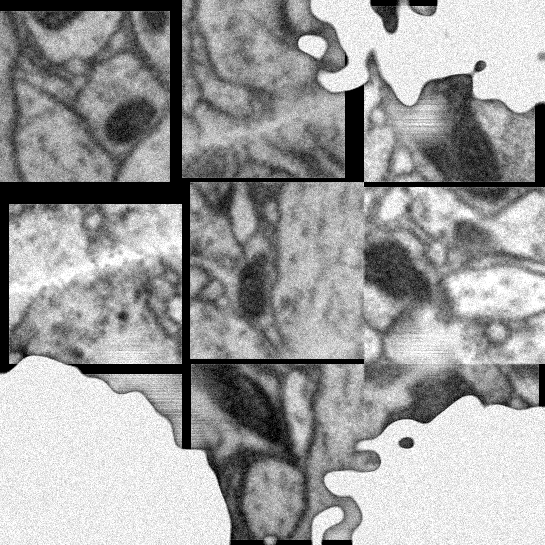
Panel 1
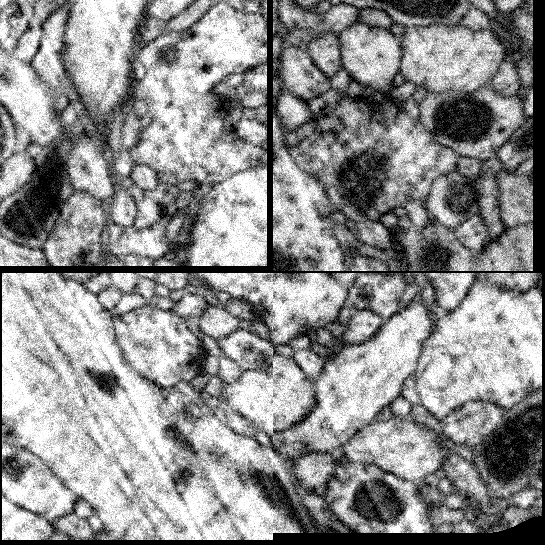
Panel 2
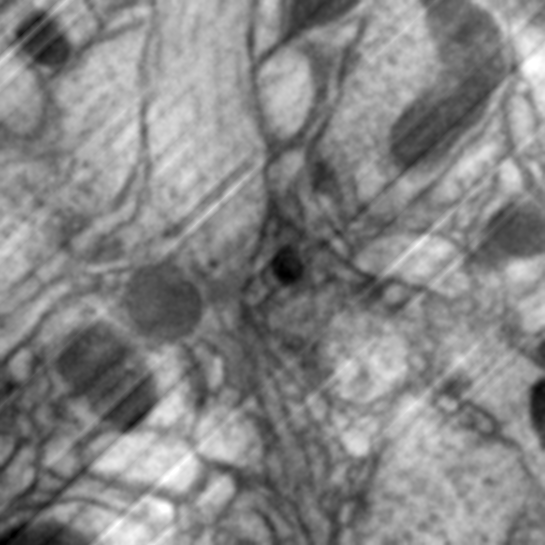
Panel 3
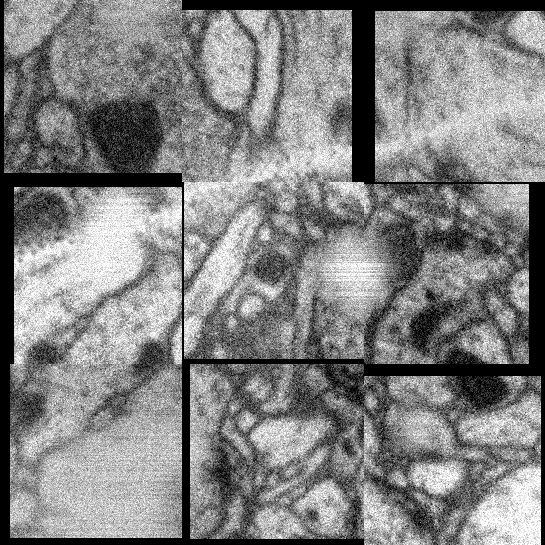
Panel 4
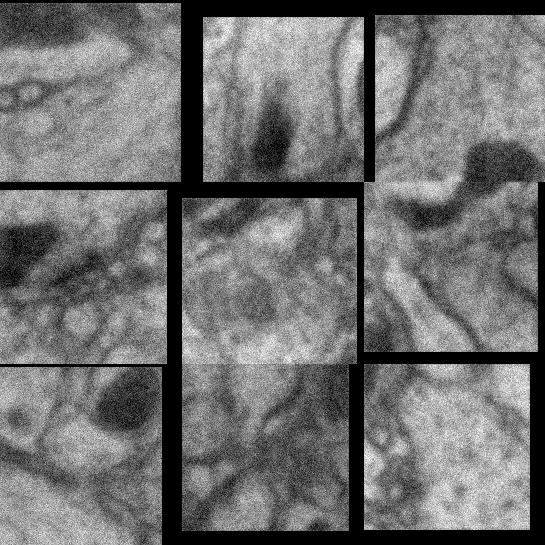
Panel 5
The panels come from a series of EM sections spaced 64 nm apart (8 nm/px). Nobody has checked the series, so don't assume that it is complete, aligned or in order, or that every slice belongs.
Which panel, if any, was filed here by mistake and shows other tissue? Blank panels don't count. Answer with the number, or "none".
2

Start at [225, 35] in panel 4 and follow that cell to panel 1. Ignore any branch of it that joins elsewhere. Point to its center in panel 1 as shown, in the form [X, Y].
[273, 497]

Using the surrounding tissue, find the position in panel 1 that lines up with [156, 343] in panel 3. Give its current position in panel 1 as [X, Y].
[380, 377]

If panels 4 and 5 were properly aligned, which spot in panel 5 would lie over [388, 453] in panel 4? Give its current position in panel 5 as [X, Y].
[226, 453]

